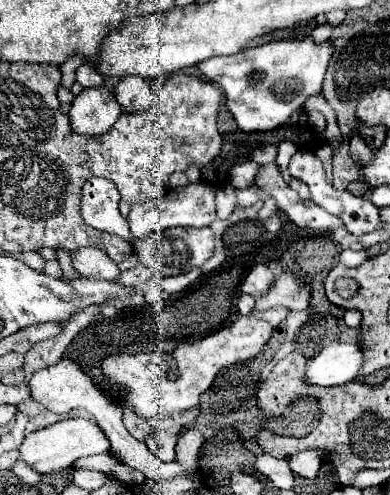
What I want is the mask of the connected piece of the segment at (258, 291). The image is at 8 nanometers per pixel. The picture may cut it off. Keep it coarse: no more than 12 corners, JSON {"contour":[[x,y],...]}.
{"contour":[[265,264],[247,274],[241,292],[263,296],[275,280]]}

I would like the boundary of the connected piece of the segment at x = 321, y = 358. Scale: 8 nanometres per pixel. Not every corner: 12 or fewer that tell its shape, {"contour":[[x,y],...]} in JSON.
{"contour":[[333,342],[307,362],[307,382],[339,386],[363,368],[359,344]]}

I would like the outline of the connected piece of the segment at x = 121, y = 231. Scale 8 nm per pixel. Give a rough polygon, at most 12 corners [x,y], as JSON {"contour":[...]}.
{"contour":[[103,178],[83,186],[83,220],[131,240],[127,220],[119,214],[119,192]]}

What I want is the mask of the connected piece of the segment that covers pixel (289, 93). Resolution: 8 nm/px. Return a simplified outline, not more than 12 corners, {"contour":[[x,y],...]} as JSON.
{"contour":[[331,44],[203,60],[237,128],[279,128],[321,92]]}

